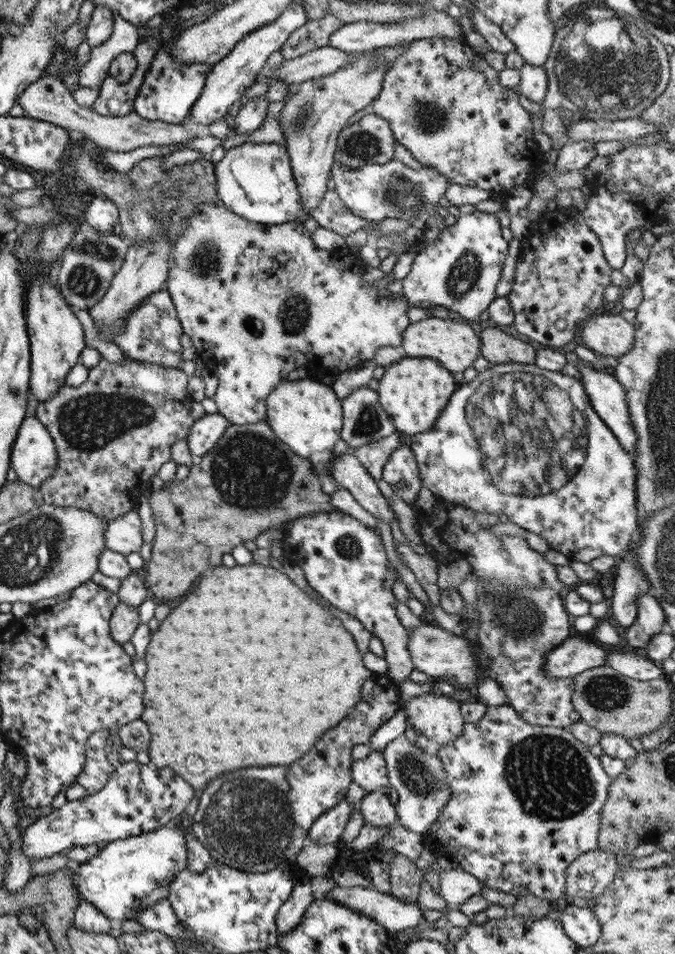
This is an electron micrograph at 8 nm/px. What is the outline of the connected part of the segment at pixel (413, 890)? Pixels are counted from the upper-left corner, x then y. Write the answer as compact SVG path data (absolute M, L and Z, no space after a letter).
M396 853L390 862L390 886L395 899L402 902L416 902L421 873L417 871L414 861L408 860L403 855Z

